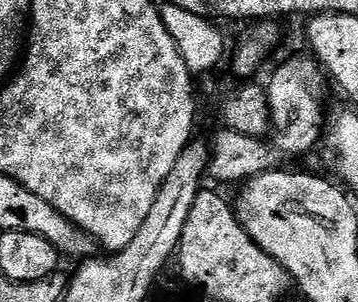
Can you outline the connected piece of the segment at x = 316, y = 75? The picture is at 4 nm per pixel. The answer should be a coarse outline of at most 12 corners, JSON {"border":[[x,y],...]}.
{"border":[[288,61],[267,82],[270,141],[300,157],[326,129],[326,73]]}

